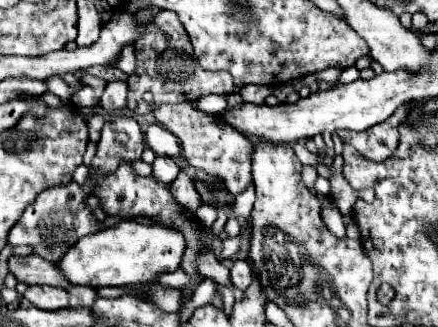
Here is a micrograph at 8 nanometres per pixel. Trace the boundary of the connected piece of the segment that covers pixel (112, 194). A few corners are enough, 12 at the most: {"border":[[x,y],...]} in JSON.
{"border":[[131,162],[99,174],[105,214],[145,216],[187,242],[181,270],[203,280],[197,254],[205,228],[183,216],[171,184],[137,176]]}

